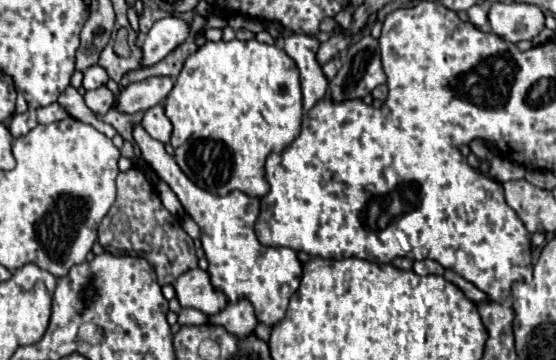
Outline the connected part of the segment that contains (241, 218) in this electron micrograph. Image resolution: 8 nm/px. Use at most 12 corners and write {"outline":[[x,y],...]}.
{"outline":[[136,124],[142,158],[200,226],[214,290],[276,326],[302,280],[254,234],[260,198],[198,188]]}

